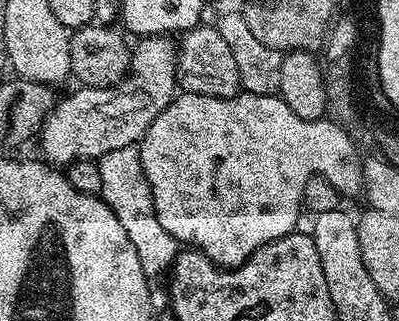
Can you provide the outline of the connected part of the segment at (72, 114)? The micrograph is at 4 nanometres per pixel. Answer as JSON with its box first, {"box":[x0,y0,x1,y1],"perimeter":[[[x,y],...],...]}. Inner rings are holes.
{"box":[38,35,178,167],"perimeter":[[[165,35],[146,37],[135,43],[128,76],[120,84],[110,89],[80,87],[77,93],[59,98],[38,134],[45,162],[66,167],[72,161],[91,161],[110,151],[118,151],[118,147],[135,145],[150,123],[154,123],[160,112],[174,100],[178,93],[177,42]]]}

